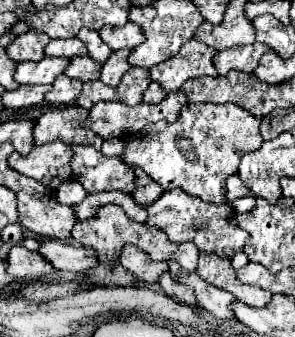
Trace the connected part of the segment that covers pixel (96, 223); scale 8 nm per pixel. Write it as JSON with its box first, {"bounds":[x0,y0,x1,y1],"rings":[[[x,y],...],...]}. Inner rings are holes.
{"bounds":[72,205,200,271],"rings":[[[104,205],[96,213],[96,217],[78,221],[72,229],[72,237],[74,237],[74,241],[82,243],[84,247],[92,247],[100,261],[116,261],[120,257],[120,249],[124,245],[136,245],[138,249],[144,249],[144,253],[148,253],[154,261],[170,261],[172,259],[172,261],[178,261],[186,271],[194,271],[198,253],[200,253],[192,243],[182,243],[182,245],[170,243],[168,237],[164,235],[164,231],[160,231],[158,227],[150,227],[146,223],[136,223],[136,221],[128,219],[126,213],[118,205]]]}

